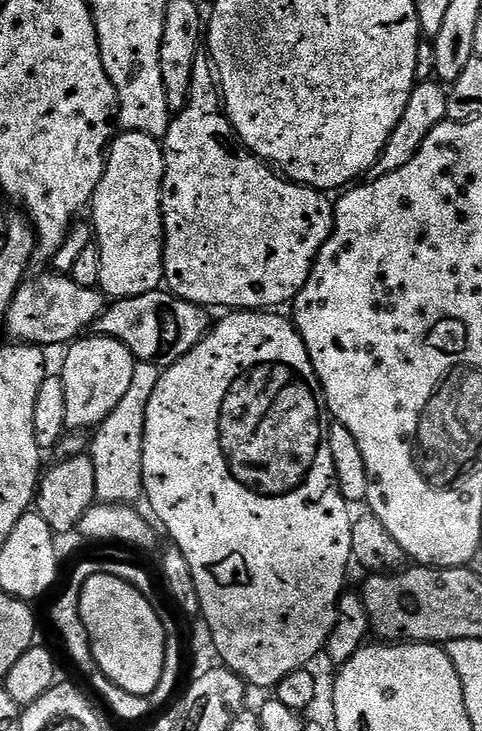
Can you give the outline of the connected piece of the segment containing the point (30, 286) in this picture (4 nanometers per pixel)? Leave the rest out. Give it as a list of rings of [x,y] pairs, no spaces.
[[[55,270],[47,271],[41,276],[25,279],[14,294],[8,312],[2,317],[2,323],[5,330],[12,335],[9,337],[13,341],[37,346],[68,346],[77,338],[83,337],[95,325],[97,318],[104,313],[106,297],[99,287],[78,286],[78,282],[74,282],[71,275]]]

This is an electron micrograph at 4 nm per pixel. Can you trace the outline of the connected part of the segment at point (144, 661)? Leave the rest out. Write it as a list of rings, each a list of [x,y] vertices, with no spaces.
[[[106,573],[90,578],[80,589],[80,621],[88,633],[88,642],[92,645],[92,656],[98,662],[102,674],[114,686],[126,690],[135,696],[151,697],[158,686],[164,669],[166,658],[166,634],[162,630],[162,622],[156,613],[156,604],[147,600],[137,585]]]

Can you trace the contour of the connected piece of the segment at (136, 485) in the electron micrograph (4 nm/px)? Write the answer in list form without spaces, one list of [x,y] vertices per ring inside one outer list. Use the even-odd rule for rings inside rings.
[[[137,363],[130,390],[126,390],[122,402],[118,402],[118,406],[114,406],[112,413],[95,429],[96,437],[90,440],[90,455],[94,462],[97,501],[106,504],[132,504],[136,499],[141,499],[144,490],[142,450],[146,406],[150,402],[150,394],[154,394],[154,386],[158,386],[161,371],[158,364]]]

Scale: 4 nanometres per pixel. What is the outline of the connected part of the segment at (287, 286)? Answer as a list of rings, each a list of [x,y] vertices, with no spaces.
[[[201,54],[194,62],[194,74],[190,77],[188,105],[171,117],[168,133],[162,138],[164,149],[164,188],[160,192],[160,209],[164,211],[164,284],[173,296],[186,302],[199,304],[201,308],[215,310],[276,310],[279,304],[295,301],[296,296],[306,286],[312,273],[314,262],[322,246],[330,238],[334,219],[334,204],[327,200],[323,191],[307,184],[297,184],[285,178],[279,171],[273,170],[259,156],[252,155],[247,148],[231,144],[233,139],[232,124],[224,110],[218,77],[214,65],[207,55]]]

